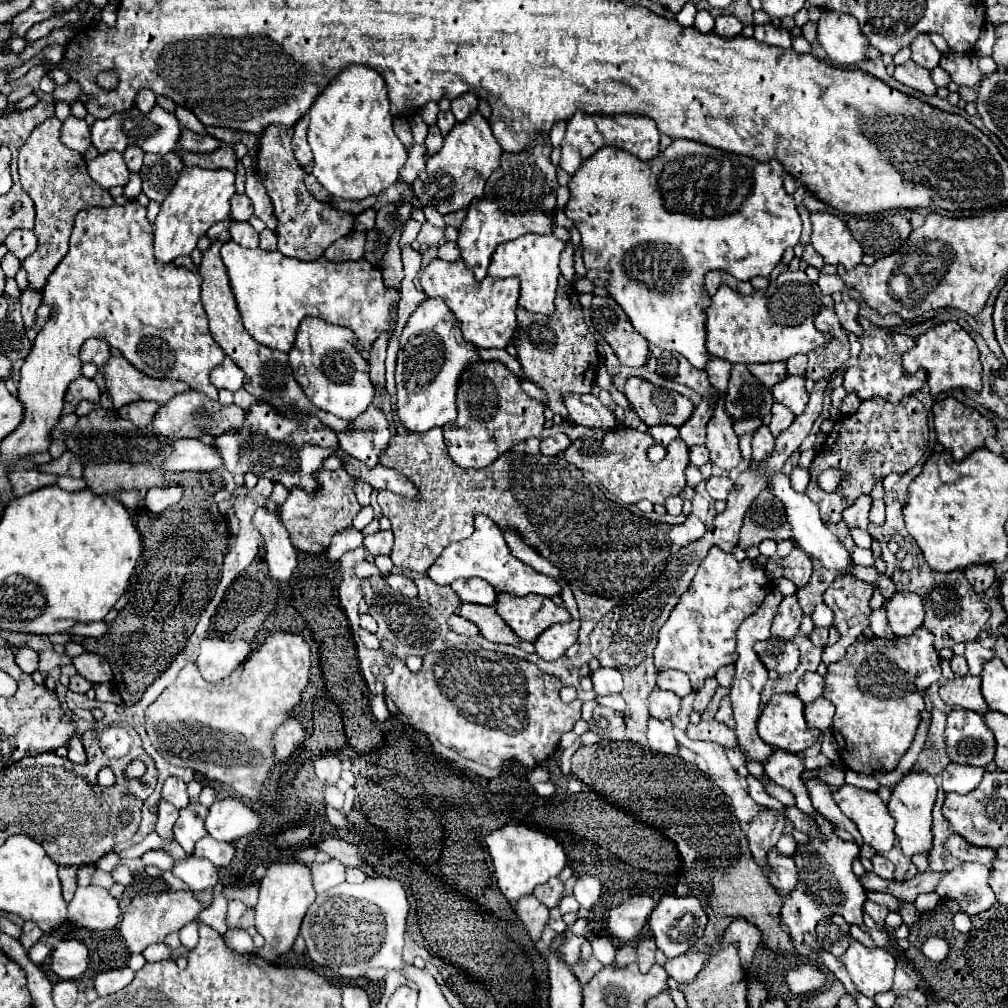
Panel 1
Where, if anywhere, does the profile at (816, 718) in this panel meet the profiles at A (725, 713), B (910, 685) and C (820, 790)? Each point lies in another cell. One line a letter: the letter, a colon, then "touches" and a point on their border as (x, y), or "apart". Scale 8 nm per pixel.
A: apart
B: touches (834, 710)
C: apart

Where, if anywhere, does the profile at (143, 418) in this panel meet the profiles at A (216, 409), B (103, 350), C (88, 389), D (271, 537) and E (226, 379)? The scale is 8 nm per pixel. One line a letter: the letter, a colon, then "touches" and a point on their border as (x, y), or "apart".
A: touches (155, 414)
B: apart
C: apart
D: apart
E: apart

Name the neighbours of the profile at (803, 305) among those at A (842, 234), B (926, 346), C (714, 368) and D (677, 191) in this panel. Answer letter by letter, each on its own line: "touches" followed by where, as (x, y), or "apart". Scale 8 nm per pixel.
A: apart
B: apart
C: touches (721, 358)
D: touches (704, 327)

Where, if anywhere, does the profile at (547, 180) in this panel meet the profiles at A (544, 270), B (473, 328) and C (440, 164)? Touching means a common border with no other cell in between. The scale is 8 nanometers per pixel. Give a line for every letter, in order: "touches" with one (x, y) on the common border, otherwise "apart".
A: touches (512, 239)
B: touches (472, 271)
C: touches (484, 185)

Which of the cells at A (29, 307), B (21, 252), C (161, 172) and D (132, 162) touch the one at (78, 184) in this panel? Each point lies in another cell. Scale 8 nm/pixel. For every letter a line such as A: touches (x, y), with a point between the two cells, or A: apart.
A: touches (34, 288)
B: touches (36, 244)
C: apart
D: apart

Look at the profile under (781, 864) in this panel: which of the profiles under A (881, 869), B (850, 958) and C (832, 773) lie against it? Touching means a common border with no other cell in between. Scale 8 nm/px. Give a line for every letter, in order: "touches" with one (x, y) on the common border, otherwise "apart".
A: apart
B: apart
C: apart

